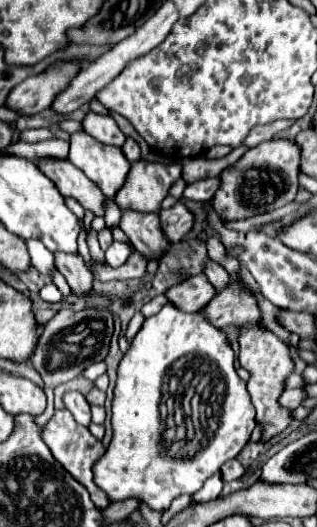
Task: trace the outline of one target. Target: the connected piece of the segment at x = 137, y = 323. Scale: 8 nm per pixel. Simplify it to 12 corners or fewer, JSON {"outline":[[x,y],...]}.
{"outline":[[138,311],[127,326],[125,337],[129,342],[141,329],[144,317]]}

